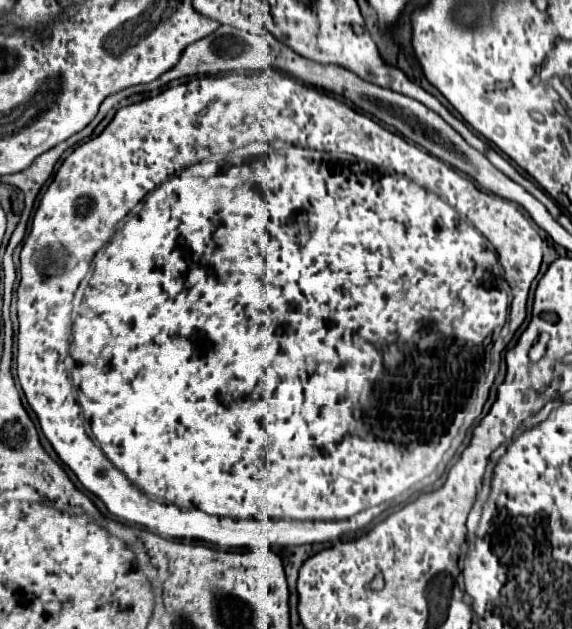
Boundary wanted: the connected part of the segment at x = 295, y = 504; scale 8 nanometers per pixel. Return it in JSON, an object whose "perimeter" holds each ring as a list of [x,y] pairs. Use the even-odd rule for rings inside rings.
{"perimeter":[[[265,70],[265,72],[255,72],[255,74],[219,74],[219,76],[209,76],[209,78],[193,78],[185,84],[177,84],[177,86],[173,84],[165,92],[161,92],[153,98],[147,98],[139,104],[131,104],[127,108],[117,110],[115,118],[103,130],[103,134],[77,146],[63,160],[61,168],[57,170],[53,184],[49,184],[47,192],[41,198],[41,204],[39,204],[35,218],[33,218],[31,232],[29,232],[27,240],[23,242],[23,250],[21,250],[21,284],[19,284],[19,296],[17,296],[17,312],[19,312],[17,376],[19,376],[21,388],[25,392],[29,406],[33,408],[33,412],[39,418],[43,434],[47,436],[47,440],[55,448],[61,462],[65,466],[69,466],[75,472],[75,476],[79,478],[79,482],[89,492],[99,496],[105,502],[107,510],[111,514],[119,516],[121,520],[145,526],[145,528],[149,528],[149,532],[159,534],[163,538],[181,538],[181,540],[193,538],[197,542],[207,542],[219,550],[229,550],[229,548],[253,550],[259,546],[299,546],[299,544],[313,544],[313,542],[329,542],[329,540],[339,538],[341,534],[357,532],[359,528],[369,524],[373,514],[361,516],[363,514],[361,510],[377,506],[381,502],[389,504],[389,506],[395,506],[397,502],[405,502],[413,492],[417,492],[421,488],[423,480],[427,480],[429,474],[435,472],[435,468],[439,466],[443,454],[451,446],[453,436],[459,432],[459,428],[463,424],[463,418],[467,412],[467,396],[471,396],[471,388],[475,388],[475,380],[479,380],[479,376],[483,374],[483,352],[487,350],[487,344],[491,342],[493,334],[499,332],[499,328],[503,328],[503,324],[507,322],[507,310],[509,310],[509,294],[505,294],[507,286],[511,286],[511,290],[513,290],[511,294],[513,294],[515,302],[527,302],[529,286],[535,280],[535,276],[539,274],[541,256],[543,256],[543,240],[541,240],[538,230],[533,227],[531,219],[517,204],[503,200],[495,194],[489,194],[489,192],[479,192],[471,180],[463,178],[457,170],[453,170],[443,160],[431,156],[429,152],[417,148],[411,142],[405,142],[399,134],[385,130],[381,124],[377,124],[369,116],[359,114],[353,108],[349,108],[345,102],[341,102],[341,100],[337,100],[325,92],[319,92],[311,86],[301,84],[293,76],[287,76],[279,70]],[[251,142],[269,144],[269,152],[265,156],[249,156],[249,158],[237,156],[237,158],[225,158],[219,162],[207,160],[209,156],[229,154],[229,152],[243,148]],[[110,242],[111,244],[107,246],[101,260],[95,264],[95,272],[93,272],[95,261],[93,256],[99,252],[101,246]]]}

